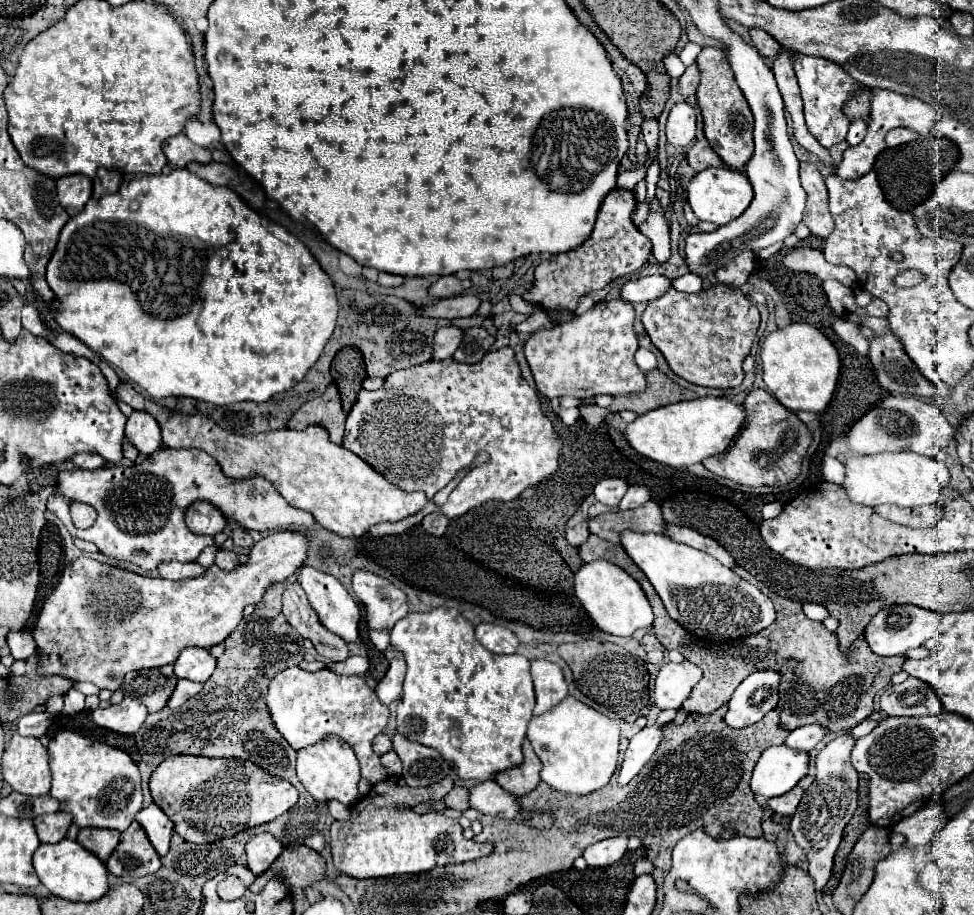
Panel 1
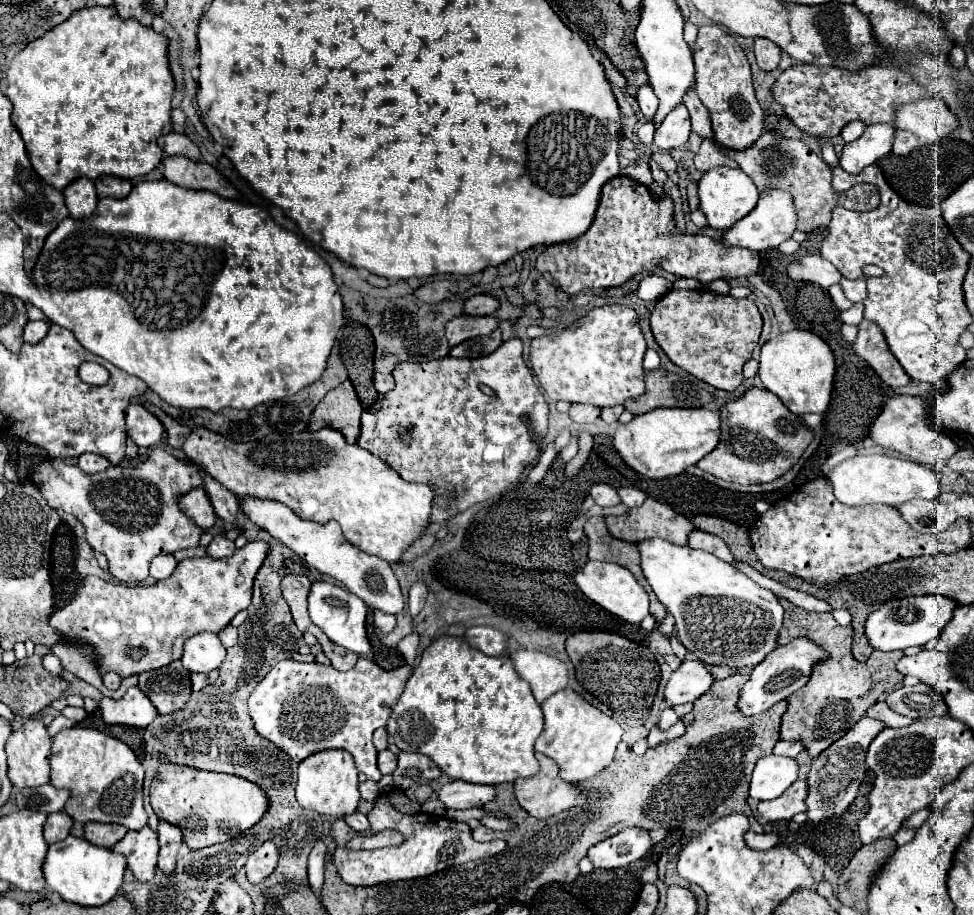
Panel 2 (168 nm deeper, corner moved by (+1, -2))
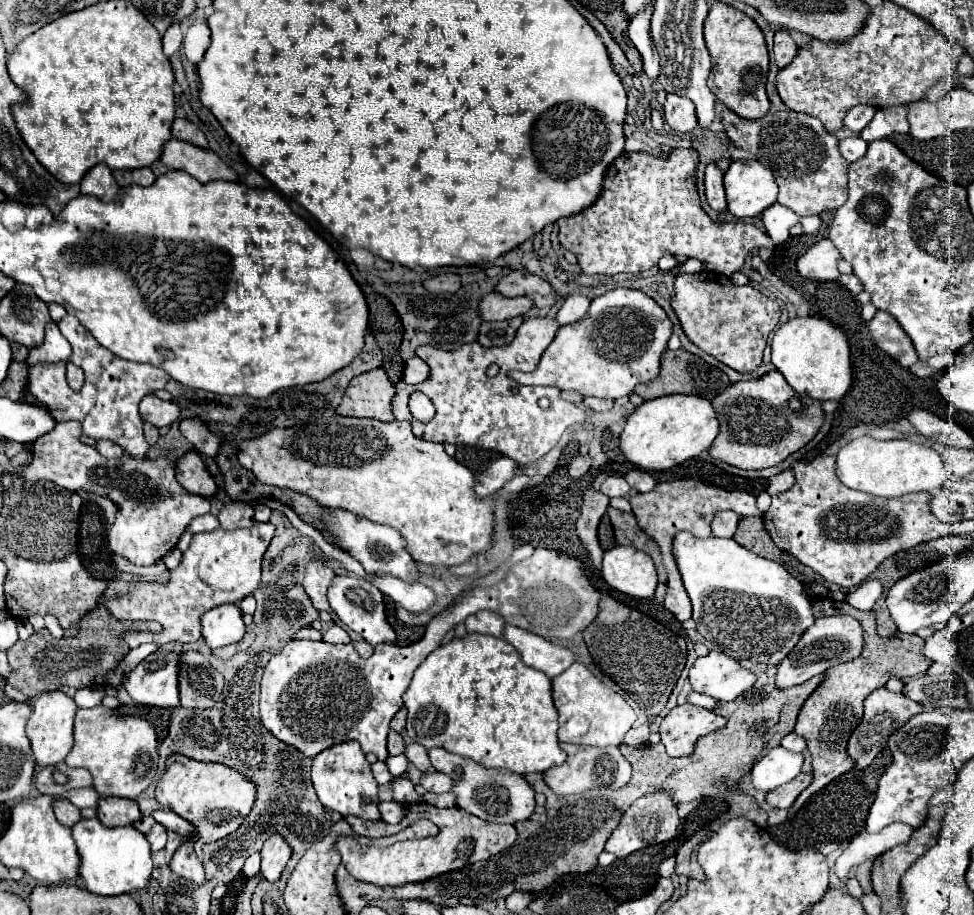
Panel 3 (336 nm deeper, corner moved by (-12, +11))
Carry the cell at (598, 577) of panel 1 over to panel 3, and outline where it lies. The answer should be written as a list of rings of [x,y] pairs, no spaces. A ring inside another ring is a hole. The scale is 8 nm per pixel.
[[[615,546],[605,552],[603,578],[613,590],[635,598],[651,598],[657,588],[653,560],[631,546]]]

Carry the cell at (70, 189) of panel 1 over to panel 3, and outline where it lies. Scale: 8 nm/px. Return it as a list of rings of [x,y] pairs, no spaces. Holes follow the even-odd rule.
[[[105,164],[93,166],[85,178],[81,180],[81,194],[97,196],[103,202],[111,202],[119,192],[119,184],[115,182],[111,168]]]

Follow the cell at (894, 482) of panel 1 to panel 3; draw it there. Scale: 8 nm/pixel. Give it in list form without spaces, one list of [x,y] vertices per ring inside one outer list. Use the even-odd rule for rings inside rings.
[[[861,436],[839,450],[837,476],[845,486],[853,490],[895,498],[911,492],[931,492],[941,488],[949,478],[949,472],[939,452],[929,446],[915,444],[911,440],[875,440],[871,436]]]

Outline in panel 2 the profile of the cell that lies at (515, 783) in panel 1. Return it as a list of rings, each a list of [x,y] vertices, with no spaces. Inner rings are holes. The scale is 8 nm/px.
[[[536,753],[536,759],[540,763],[540,771],[534,779],[514,781],[514,795],[524,811],[536,819],[548,819],[560,811],[584,803],[586,795],[580,795],[572,783],[558,777],[558,765],[552,759],[542,753]]]

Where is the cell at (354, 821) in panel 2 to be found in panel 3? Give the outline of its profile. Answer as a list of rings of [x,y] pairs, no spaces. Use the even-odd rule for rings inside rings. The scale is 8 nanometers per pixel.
[[[395,800],[381,802],[379,810],[381,810],[381,820],[387,822],[387,824],[399,824],[401,818],[405,816],[405,808],[399,802],[395,802]]]

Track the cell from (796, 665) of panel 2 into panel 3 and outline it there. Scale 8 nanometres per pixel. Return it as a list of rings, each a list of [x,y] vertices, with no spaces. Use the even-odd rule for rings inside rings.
[[[823,616],[817,618],[815,624],[803,634],[799,644],[793,648],[793,654],[789,654],[781,664],[775,678],[777,688],[789,688],[795,684],[803,684],[809,678],[823,674],[831,666],[855,660],[863,650],[863,628],[853,616]]]

